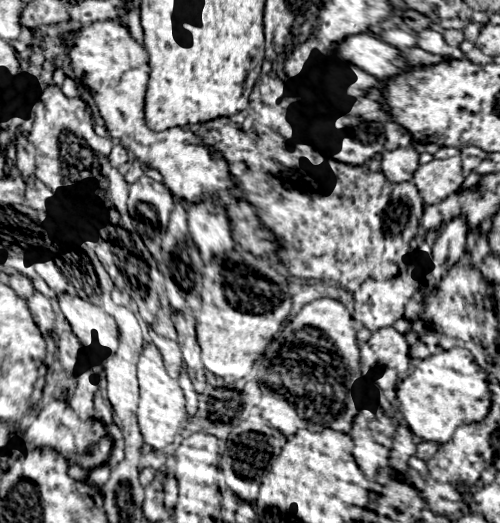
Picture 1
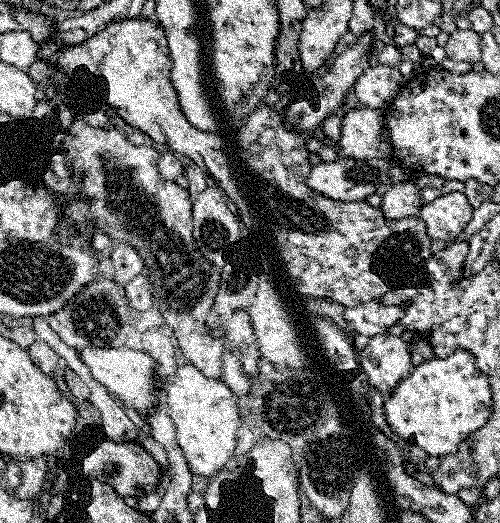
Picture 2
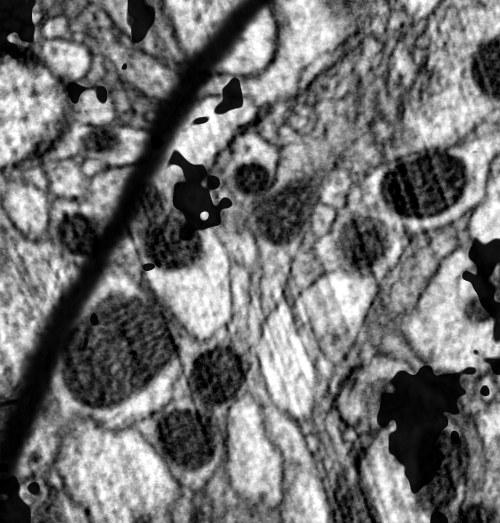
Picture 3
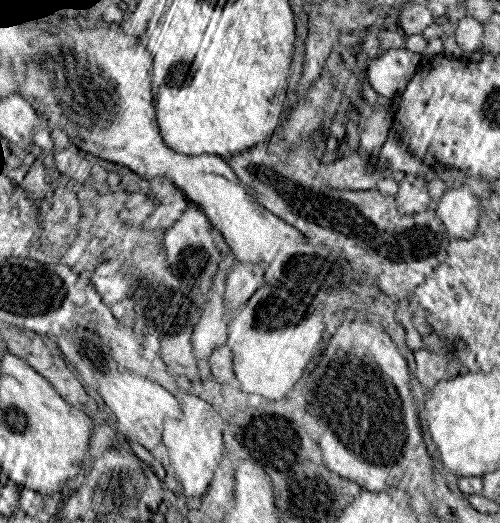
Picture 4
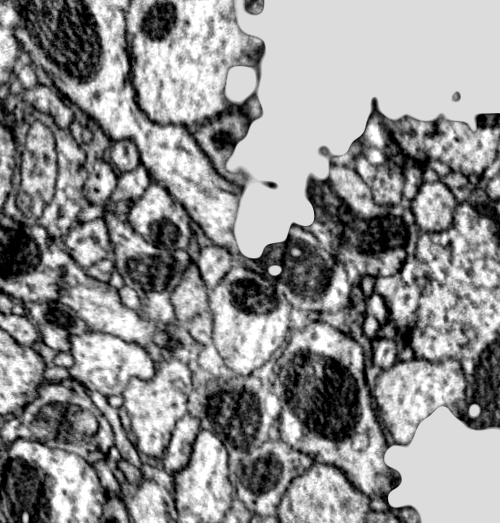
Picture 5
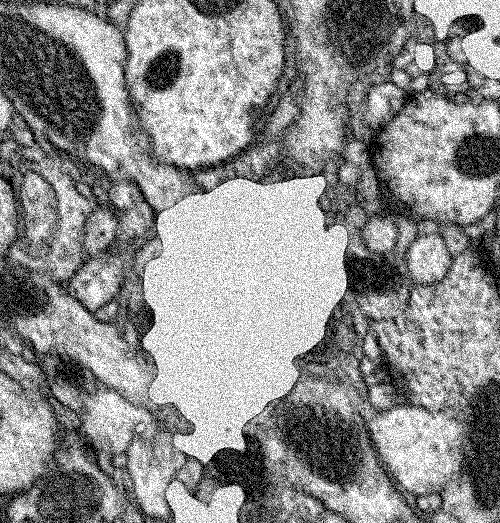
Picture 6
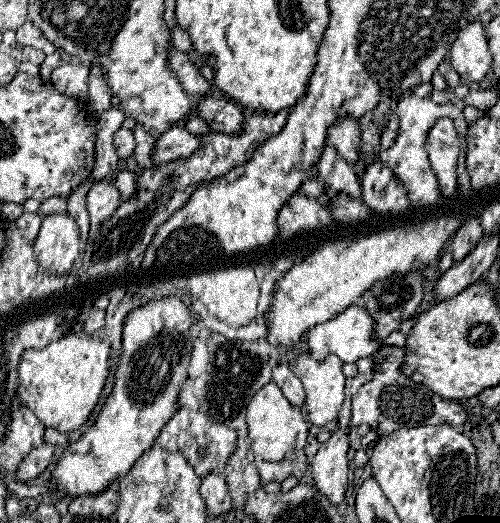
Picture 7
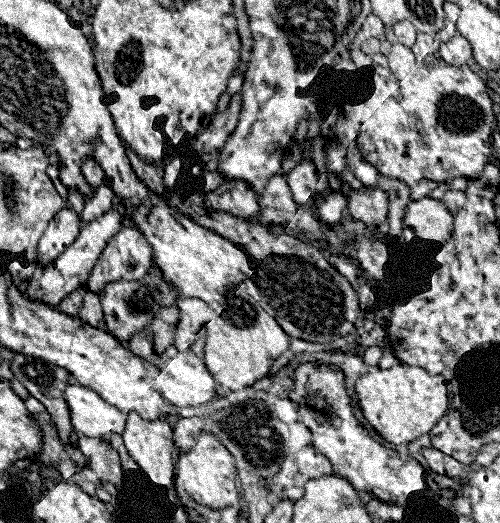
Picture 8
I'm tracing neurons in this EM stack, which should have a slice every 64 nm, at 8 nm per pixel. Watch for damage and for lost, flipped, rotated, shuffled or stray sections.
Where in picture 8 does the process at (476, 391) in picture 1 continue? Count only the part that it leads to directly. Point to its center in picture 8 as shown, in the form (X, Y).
(408, 405)

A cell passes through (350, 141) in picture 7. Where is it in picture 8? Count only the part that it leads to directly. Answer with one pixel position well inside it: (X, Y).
(94, 176)

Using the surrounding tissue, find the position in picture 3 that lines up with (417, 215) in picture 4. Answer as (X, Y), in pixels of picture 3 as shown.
(73, 204)

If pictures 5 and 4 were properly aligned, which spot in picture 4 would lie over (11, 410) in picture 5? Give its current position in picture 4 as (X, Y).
(70, 486)

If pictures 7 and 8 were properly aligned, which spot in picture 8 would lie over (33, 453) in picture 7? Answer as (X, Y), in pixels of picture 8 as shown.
(441, 456)

